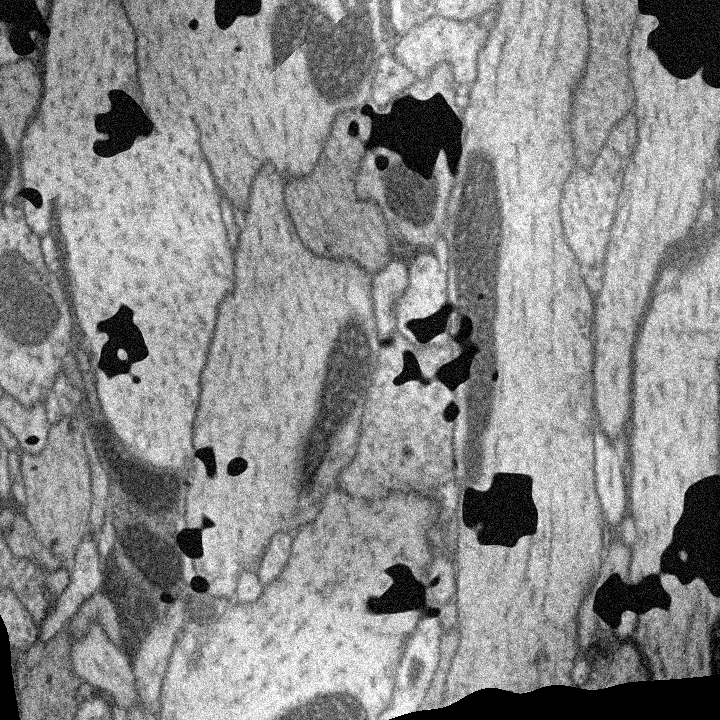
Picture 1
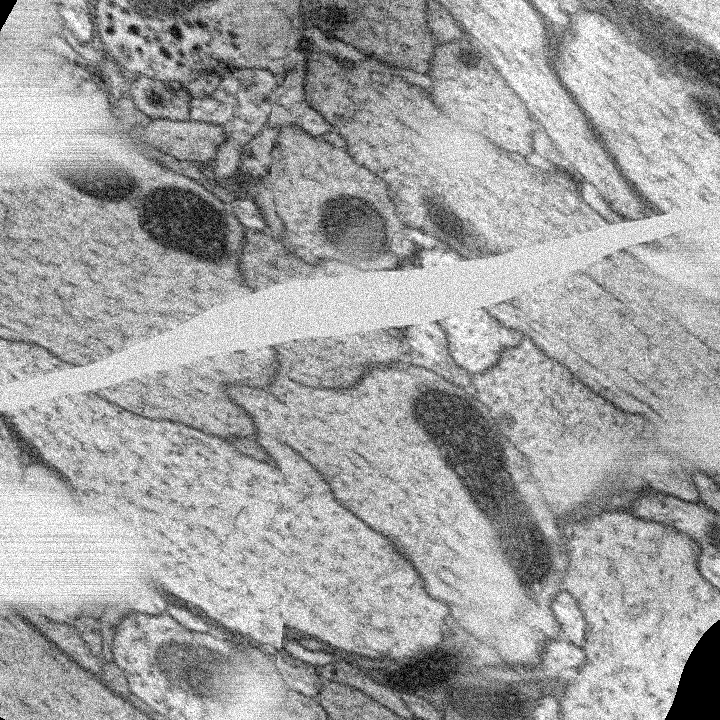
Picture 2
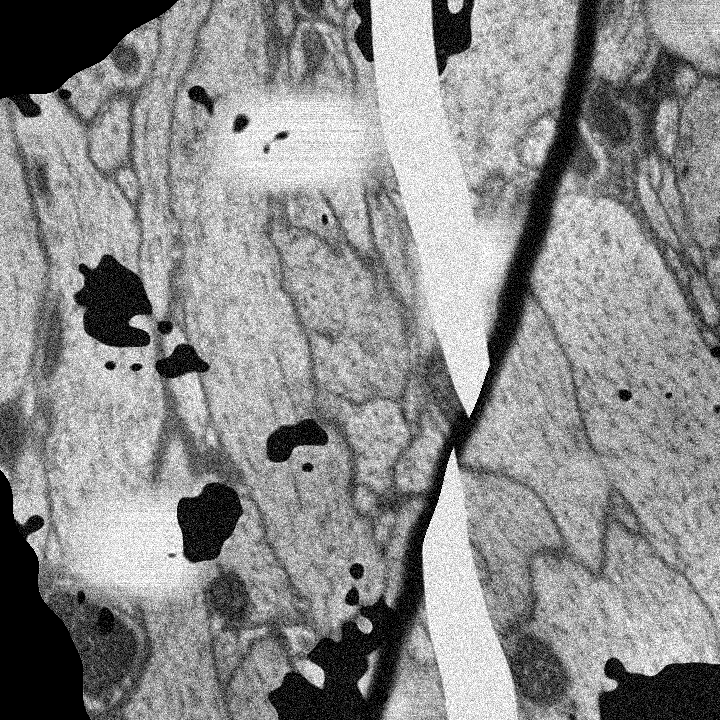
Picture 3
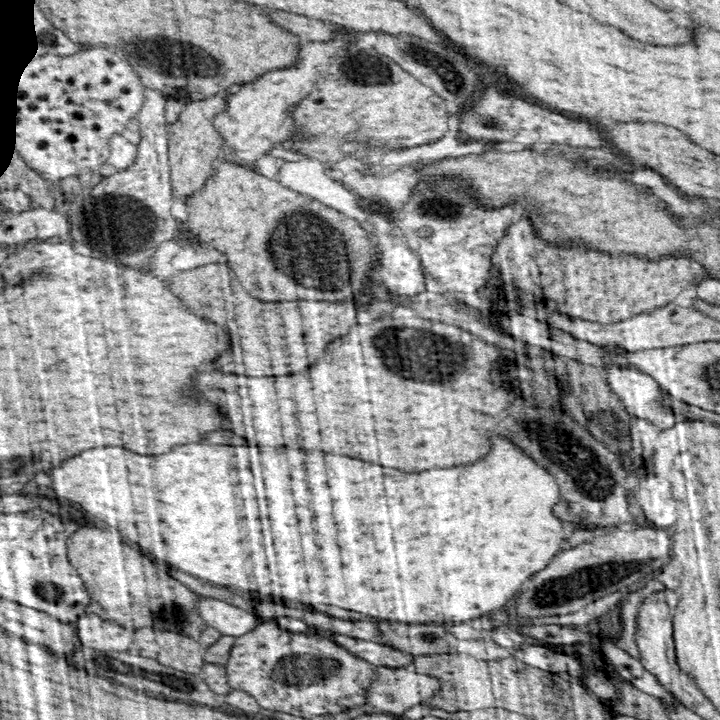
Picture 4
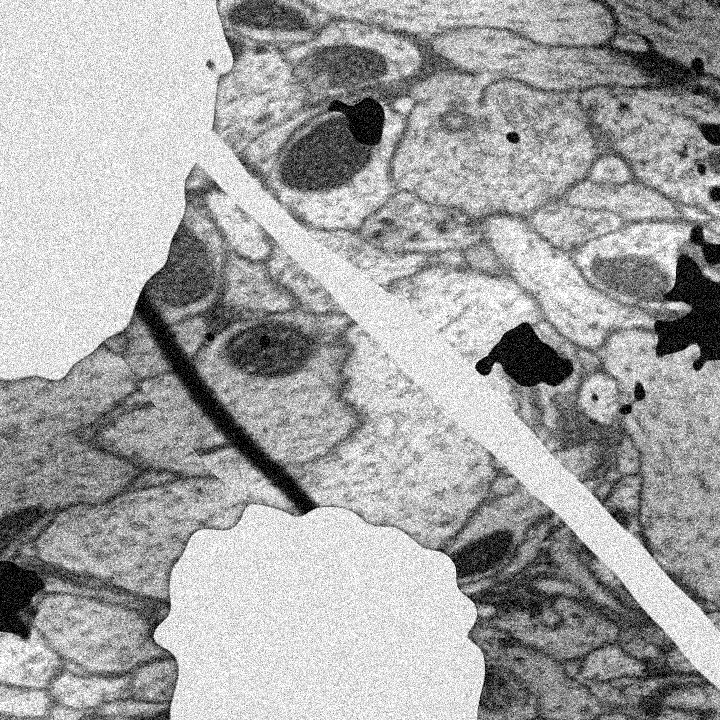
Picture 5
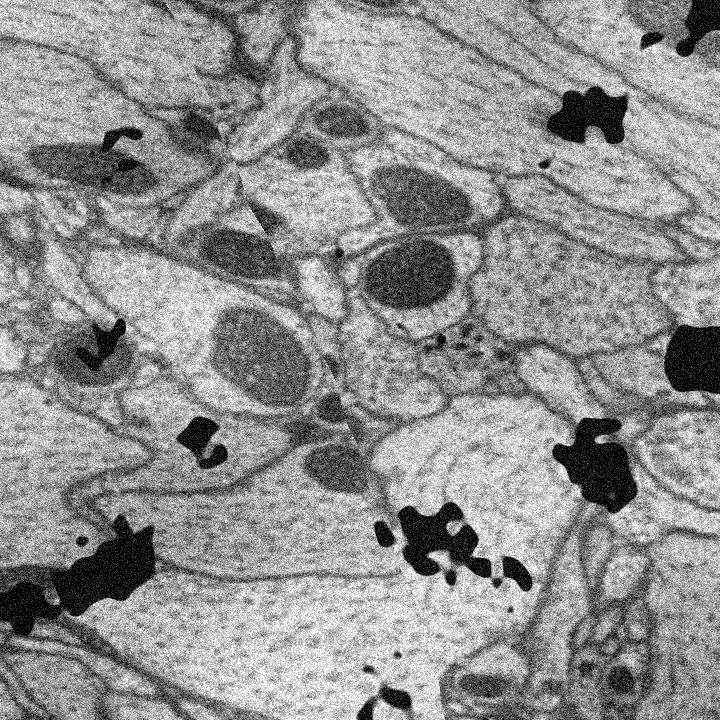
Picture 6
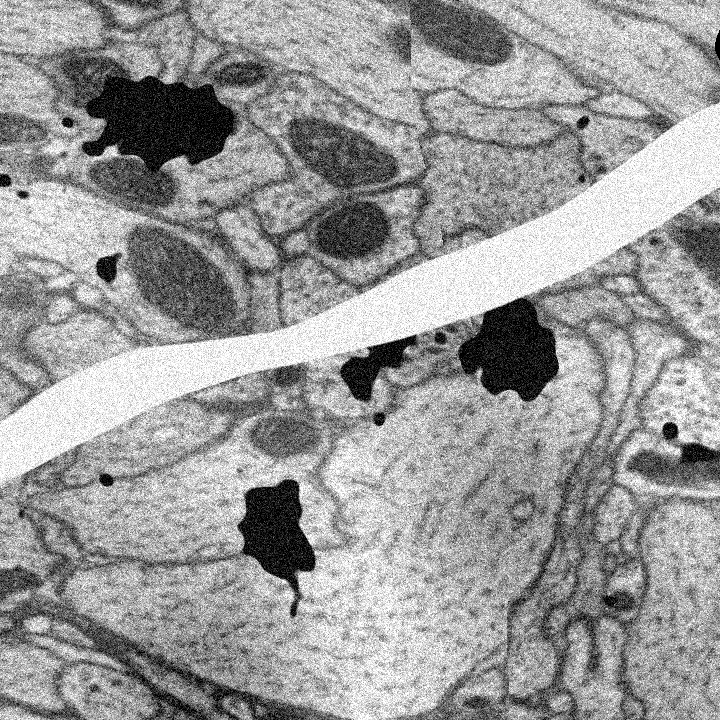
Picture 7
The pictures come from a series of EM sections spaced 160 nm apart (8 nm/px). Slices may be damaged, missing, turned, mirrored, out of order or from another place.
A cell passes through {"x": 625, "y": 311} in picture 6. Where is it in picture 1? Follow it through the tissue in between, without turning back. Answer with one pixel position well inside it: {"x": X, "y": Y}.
{"x": 405, "y": 445}

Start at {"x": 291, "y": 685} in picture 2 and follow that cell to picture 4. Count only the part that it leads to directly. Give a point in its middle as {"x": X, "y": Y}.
{"x": 381, "y": 657}

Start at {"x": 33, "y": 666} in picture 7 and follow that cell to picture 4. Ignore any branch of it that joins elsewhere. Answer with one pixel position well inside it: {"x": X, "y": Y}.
{"x": 131, "y": 588}

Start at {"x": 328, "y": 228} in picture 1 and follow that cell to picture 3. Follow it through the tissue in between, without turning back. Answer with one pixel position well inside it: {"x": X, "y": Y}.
{"x": 506, "y": 519}

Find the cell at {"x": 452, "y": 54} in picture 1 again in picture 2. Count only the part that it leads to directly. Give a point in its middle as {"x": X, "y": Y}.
{"x": 287, "y": 105}

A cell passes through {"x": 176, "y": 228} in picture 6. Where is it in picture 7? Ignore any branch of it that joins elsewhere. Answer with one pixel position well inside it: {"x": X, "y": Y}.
{"x": 176, "y": 41}

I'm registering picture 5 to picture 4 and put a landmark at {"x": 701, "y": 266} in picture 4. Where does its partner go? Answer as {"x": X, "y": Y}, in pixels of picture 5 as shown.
{"x": 599, "y": 160}

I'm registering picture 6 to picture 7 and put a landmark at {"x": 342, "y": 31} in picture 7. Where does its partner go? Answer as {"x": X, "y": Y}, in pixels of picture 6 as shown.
{"x": 420, "y": 73}

